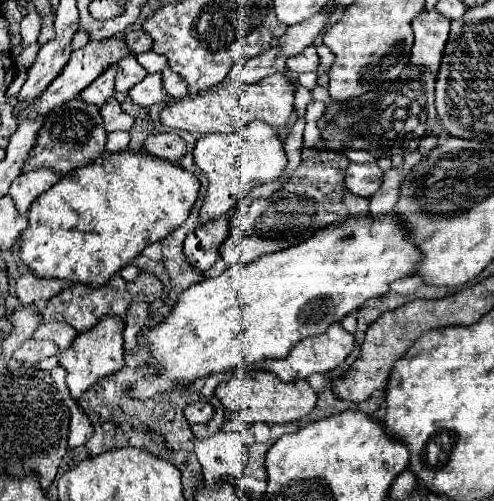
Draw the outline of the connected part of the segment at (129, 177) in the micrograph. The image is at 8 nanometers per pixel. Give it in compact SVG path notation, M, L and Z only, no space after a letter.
M128 150L106 154L100 164L86 164L76 168L76 172L68 172L68 176L62 176L50 190L32 202L28 212L28 228L20 236L20 258L36 276L102 286L148 244L162 240L168 232L180 226L196 202L198 190L198 178L170 160Z

